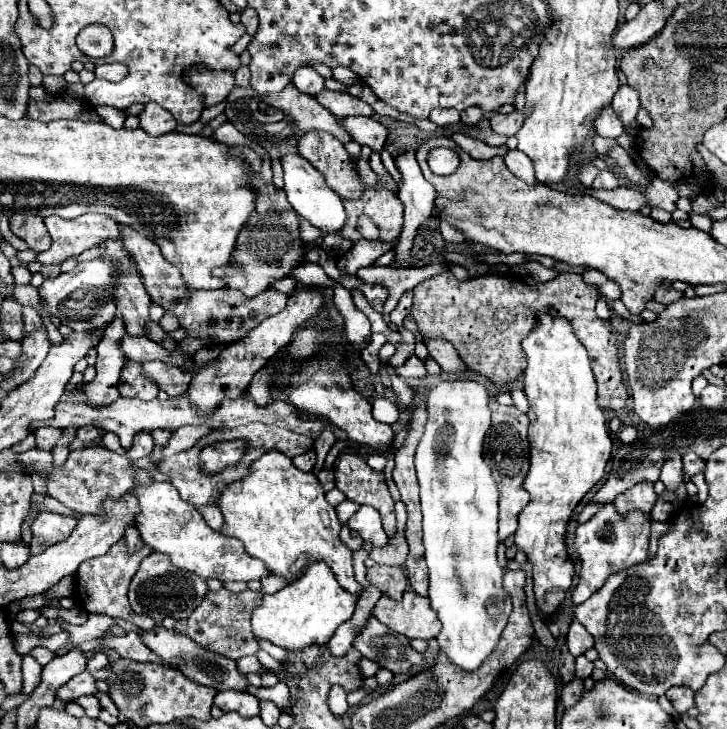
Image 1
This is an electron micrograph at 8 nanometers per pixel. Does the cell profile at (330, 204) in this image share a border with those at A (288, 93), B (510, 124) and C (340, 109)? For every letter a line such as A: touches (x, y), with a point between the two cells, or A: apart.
A: touches (282, 167)
B: apart
C: apart

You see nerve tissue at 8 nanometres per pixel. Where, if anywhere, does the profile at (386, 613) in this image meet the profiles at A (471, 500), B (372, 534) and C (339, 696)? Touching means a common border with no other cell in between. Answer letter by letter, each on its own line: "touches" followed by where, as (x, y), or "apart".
A: touches (436, 615)
B: apart
C: apart

